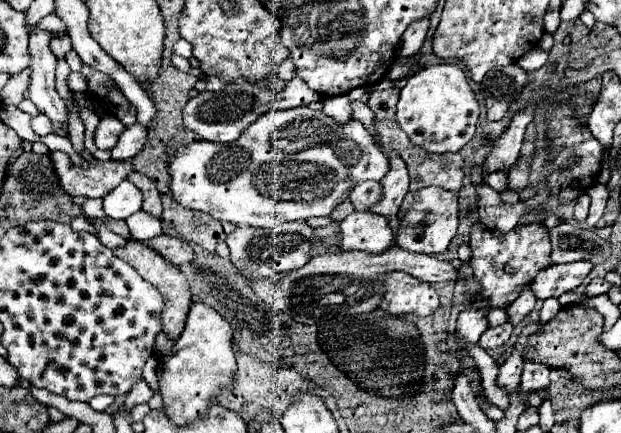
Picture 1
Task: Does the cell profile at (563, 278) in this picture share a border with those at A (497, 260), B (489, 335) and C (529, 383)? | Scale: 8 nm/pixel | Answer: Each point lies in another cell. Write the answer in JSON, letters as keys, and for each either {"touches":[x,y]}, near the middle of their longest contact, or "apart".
{"A":{"touches":[538,272]},"B":"apart","C":"apart"}

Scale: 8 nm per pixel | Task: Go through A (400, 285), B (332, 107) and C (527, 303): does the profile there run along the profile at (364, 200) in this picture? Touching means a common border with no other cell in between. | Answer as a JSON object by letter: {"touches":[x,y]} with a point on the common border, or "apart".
{"A":"apart","B":"apart","C":"apart"}

